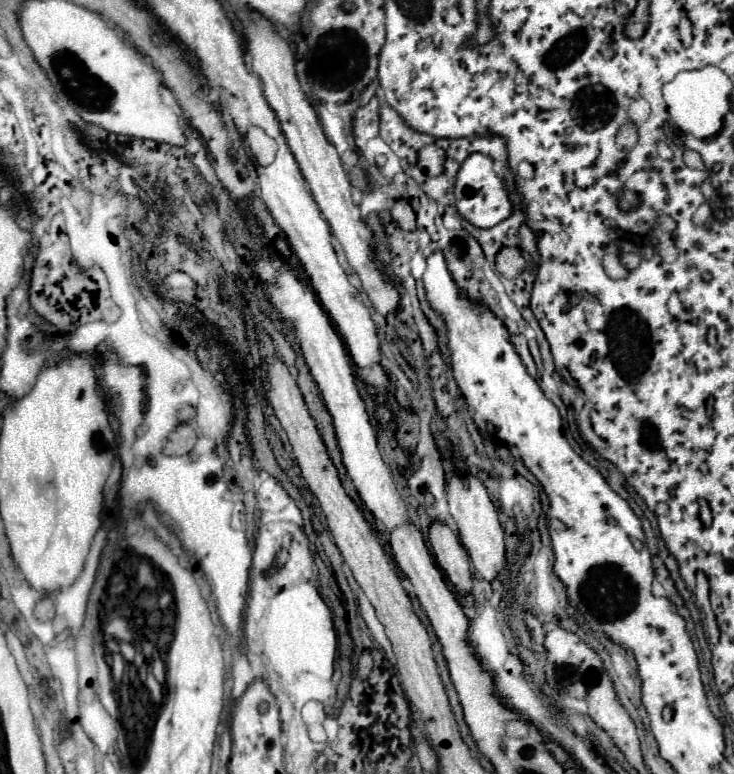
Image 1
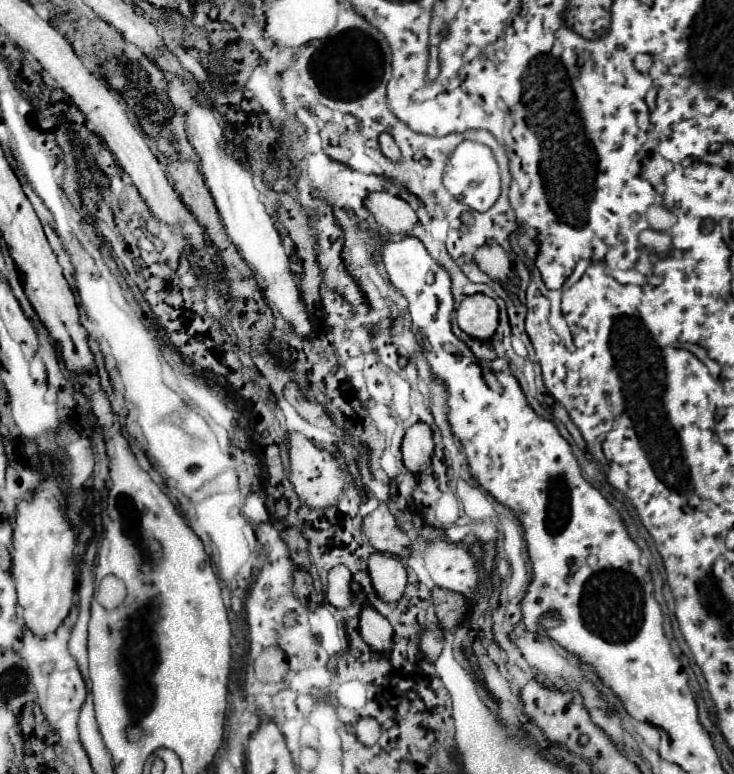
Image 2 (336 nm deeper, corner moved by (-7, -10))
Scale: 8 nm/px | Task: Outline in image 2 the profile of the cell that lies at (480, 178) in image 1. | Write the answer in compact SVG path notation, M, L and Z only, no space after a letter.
M474 140L460 142L444 168L444 186L454 198L462 200L470 208L478 212L488 210L500 196L500 174L498 174L498 164L494 160L492 150L486 144L480 144Z

